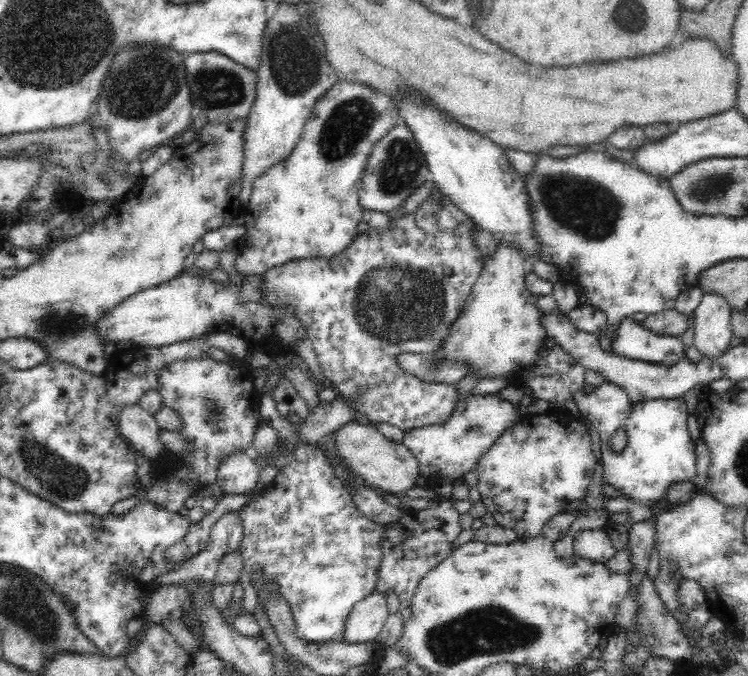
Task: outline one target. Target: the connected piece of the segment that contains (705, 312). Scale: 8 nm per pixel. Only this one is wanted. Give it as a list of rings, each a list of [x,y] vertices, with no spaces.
[[[704,291],[693,316],[693,344],[702,355],[719,357],[731,347],[731,308],[724,297],[718,293]]]

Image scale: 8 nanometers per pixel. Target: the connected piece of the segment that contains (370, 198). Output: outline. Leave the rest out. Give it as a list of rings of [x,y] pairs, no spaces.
[[[396,124],[376,144],[364,166],[358,195],[361,209],[386,213],[390,210],[400,210],[410,194],[426,182],[430,174],[424,154],[414,140],[409,127]]]

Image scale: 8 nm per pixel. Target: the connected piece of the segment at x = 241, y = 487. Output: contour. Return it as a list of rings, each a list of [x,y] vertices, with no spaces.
[[[250,450],[236,452],[221,461],[215,490],[223,494],[246,494],[256,488],[259,472]]]

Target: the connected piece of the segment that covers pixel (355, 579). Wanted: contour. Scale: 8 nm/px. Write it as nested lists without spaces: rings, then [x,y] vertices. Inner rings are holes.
[[[317,445],[296,447],[281,456],[275,465],[282,467],[282,471],[274,481],[264,488],[256,500],[237,511],[243,527],[244,539],[238,551],[243,558],[244,572],[260,571],[264,581],[278,585],[280,597],[284,597],[290,605],[298,638],[310,643],[342,642],[353,606],[373,594],[382,560],[381,540],[386,527],[360,516],[350,491],[336,477],[327,456]]]

